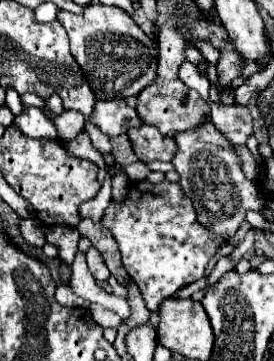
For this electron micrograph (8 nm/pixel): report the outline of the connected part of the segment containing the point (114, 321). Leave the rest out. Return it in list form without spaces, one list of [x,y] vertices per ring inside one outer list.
[[[90,304],[90,314],[94,318],[94,322],[102,328],[106,326],[120,326],[122,320],[114,314],[114,312],[108,312],[108,310],[102,310],[98,304]]]

